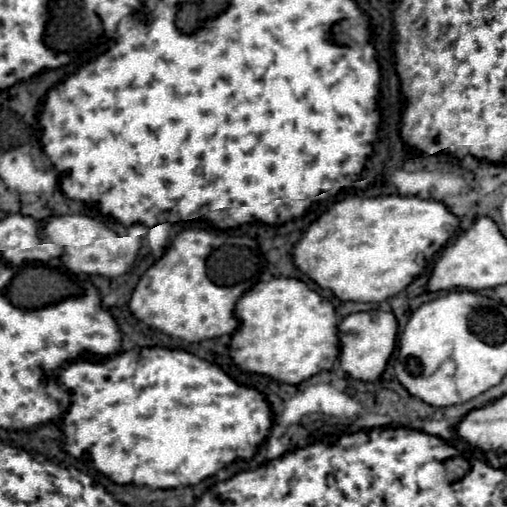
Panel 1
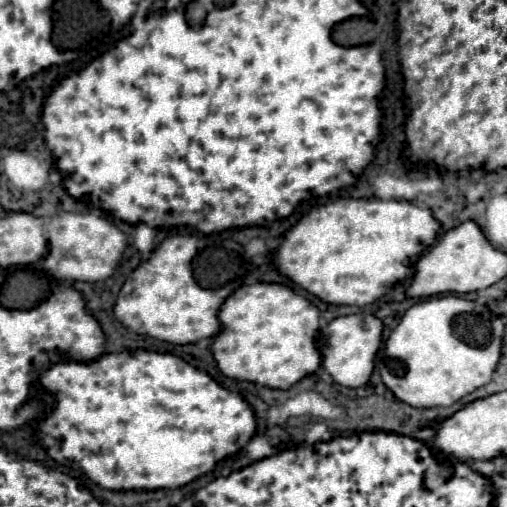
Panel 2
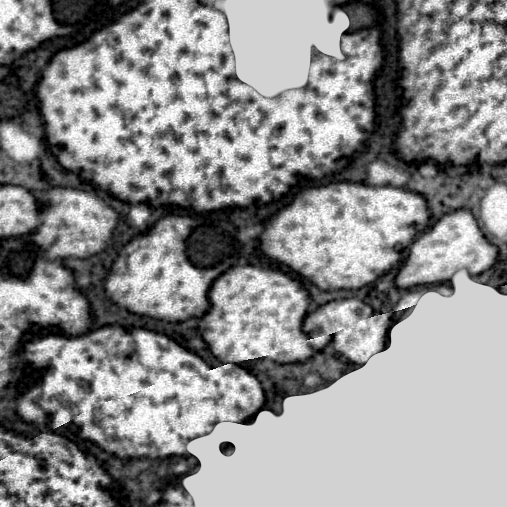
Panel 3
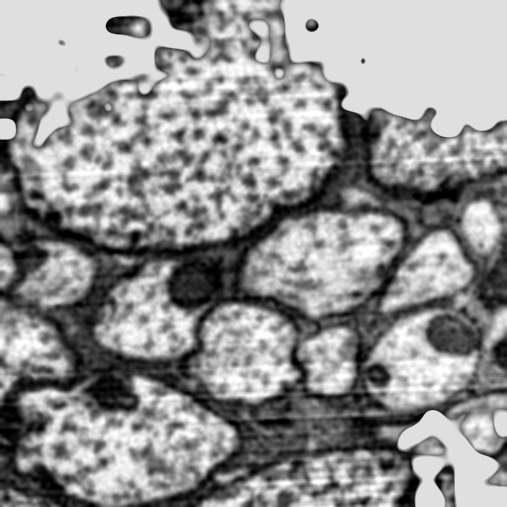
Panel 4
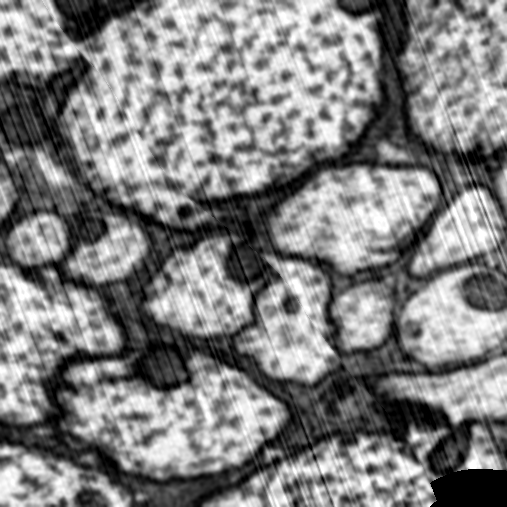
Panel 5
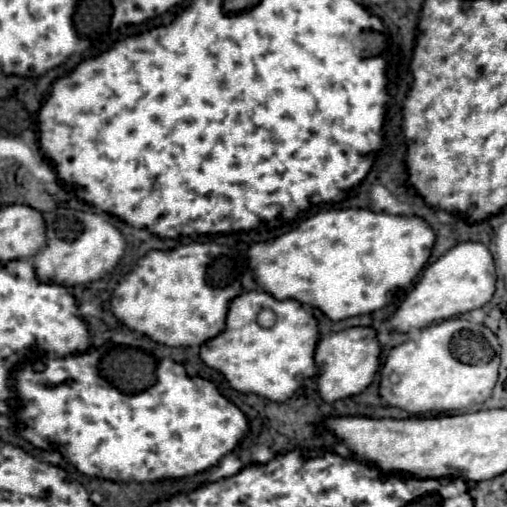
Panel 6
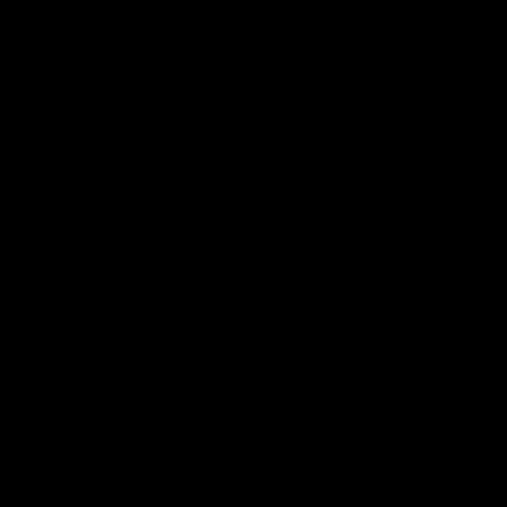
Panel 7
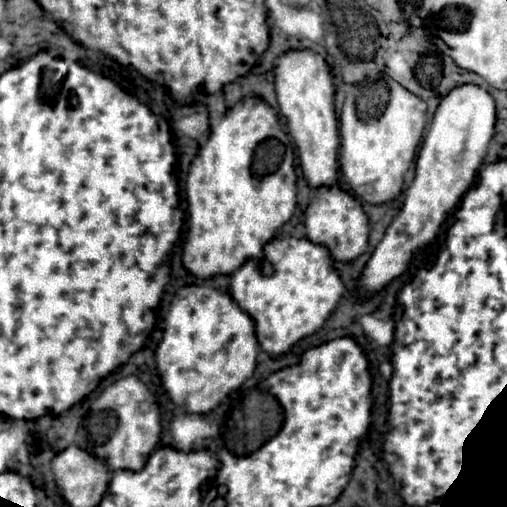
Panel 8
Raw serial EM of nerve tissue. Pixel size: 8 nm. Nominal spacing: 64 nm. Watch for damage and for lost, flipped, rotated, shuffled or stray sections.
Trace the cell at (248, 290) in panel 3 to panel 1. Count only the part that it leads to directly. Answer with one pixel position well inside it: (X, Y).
(287, 331)

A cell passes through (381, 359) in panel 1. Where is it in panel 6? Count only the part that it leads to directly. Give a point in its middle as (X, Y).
(348, 361)

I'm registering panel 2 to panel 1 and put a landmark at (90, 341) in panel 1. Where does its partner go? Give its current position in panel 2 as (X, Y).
(80, 344)

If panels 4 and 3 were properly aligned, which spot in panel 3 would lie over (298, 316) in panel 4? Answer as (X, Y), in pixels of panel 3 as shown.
(306, 286)

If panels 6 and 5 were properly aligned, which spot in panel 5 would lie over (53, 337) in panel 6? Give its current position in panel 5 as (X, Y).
(80, 340)

